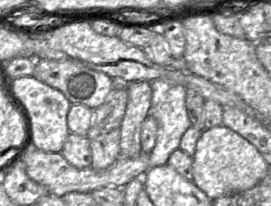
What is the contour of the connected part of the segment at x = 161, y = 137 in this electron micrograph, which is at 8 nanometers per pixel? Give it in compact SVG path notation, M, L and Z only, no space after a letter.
M160 78L150 84L150 114L158 125L156 144L149 154L149 168L153 168L167 164L171 153L180 148L182 136L192 124L186 110L184 86L170 85Z

